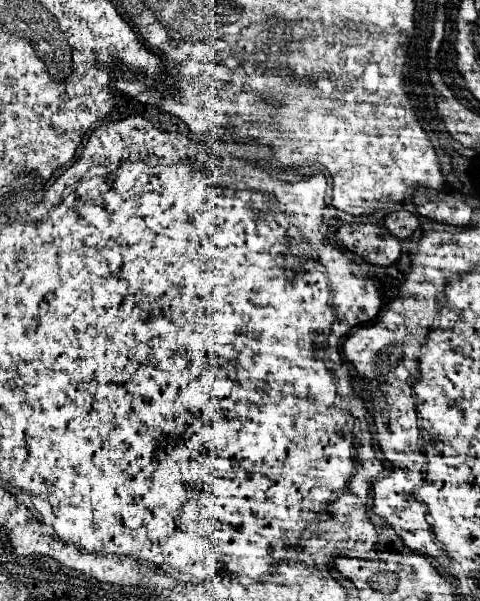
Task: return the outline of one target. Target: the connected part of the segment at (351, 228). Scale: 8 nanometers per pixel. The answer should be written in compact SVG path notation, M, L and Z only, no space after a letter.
M345 224L337 230L335 238L365 262L377 266L391 266L401 256L399 240L381 224Z

